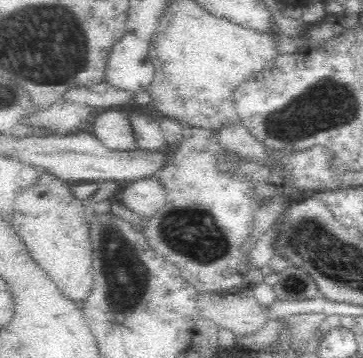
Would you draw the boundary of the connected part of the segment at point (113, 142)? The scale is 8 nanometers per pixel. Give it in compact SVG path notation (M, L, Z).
M108 108L95 112L86 126L103 145L111 150L122 151L138 148L124 108Z

